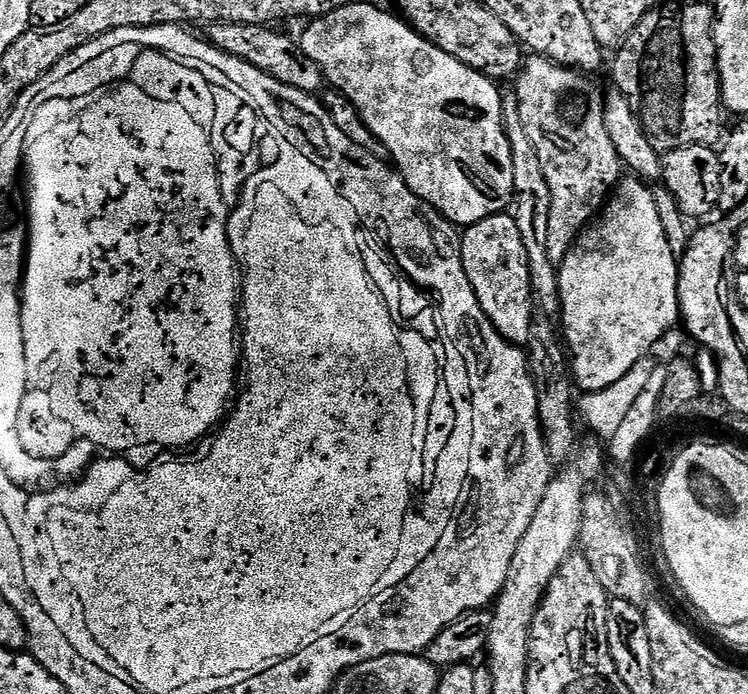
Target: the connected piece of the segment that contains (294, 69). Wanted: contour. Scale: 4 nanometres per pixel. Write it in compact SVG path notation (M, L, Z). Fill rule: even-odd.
M226 22L225 24L207 25L206 39L218 50L230 54L234 58L242 58L242 62L250 62L258 70L270 74L278 82L286 86L294 86L294 90L302 90L309 94L319 93L320 87L325 87L326 81L320 68L302 49L299 39L283 36L275 32L275 27L262 24L239 24Z

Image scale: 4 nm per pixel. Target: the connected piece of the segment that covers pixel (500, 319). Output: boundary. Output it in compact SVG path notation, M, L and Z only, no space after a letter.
M510 214L491 216L477 224L469 224L460 236L460 261L466 270L466 278L470 278L470 286L486 314L486 318L498 330L503 340L517 346L527 345L532 336L534 319L534 301L530 286L530 270L526 258L526 246L522 246L522 234L518 234L518 226Z

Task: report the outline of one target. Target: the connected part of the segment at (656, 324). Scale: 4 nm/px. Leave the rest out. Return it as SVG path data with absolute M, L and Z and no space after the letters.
M624 178L612 189L598 219L591 226L584 229L577 236L575 242L570 246L570 250L564 255L564 261L558 265L558 275L560 278L560 316L564 320L564 332L562 328L562 340L566 345L567 355L570 357L570 376L575 387L581 393L596 392L605 390L622 378L624 374L639 359L647 357L652 351L651 348L671 330L677 327L680 317L680 303L678 302L678 259L671 252L669 243L666 242L665 231L662 230L661 219L658 218L657 207L654 206L652 188L645 181L639 178Z

